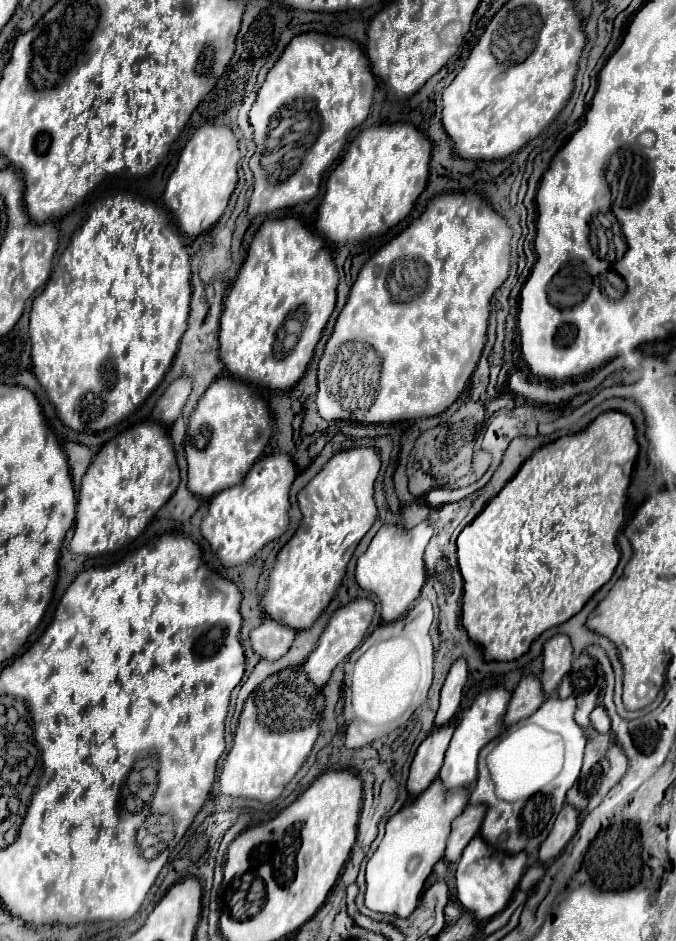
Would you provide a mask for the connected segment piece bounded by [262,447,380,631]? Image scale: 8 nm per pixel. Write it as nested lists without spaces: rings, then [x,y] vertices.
[[[360,447],[340,451],[298,493],[298,505],[302,511],[300,527],[278,551],[262,597],[262,607],[268,617],[294,631],[302,631],[310,629],[322,615],[342,583],[356,545],[376,519],[374,481],[378,471],[380,455],[376,449]]]

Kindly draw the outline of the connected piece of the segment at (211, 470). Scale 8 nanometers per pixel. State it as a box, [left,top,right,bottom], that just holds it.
[186,377,272,497]

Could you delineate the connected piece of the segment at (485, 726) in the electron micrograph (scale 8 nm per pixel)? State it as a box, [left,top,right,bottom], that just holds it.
[440,687,510,791]

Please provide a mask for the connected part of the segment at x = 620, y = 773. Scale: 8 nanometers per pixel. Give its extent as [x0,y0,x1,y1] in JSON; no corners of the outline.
[588,743,628,811]

